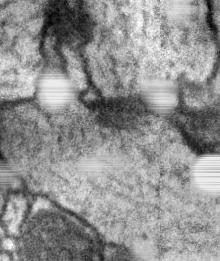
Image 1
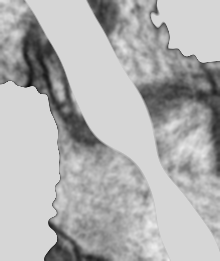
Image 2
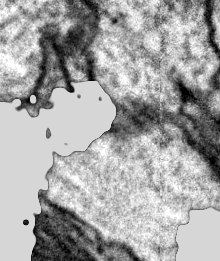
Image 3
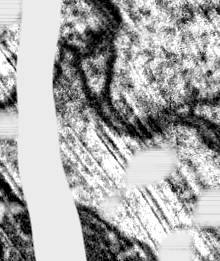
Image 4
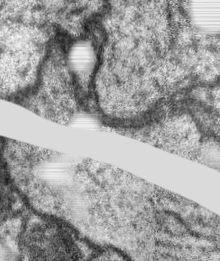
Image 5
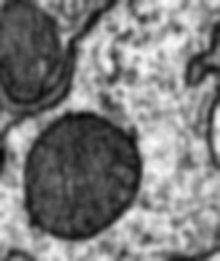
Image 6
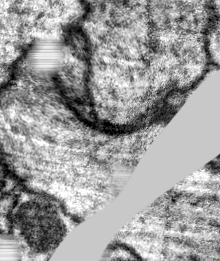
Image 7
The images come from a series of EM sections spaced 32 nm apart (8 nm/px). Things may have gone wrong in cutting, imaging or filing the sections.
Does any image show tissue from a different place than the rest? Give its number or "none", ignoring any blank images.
6

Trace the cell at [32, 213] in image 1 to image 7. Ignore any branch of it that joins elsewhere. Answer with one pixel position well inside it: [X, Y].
[41, 230]

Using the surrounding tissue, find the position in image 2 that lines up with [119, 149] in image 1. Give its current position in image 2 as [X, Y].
[95, 162]

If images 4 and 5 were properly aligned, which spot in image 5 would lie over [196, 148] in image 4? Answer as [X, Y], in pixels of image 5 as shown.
[185, 131]

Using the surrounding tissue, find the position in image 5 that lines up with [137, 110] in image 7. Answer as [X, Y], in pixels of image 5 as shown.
[147, 105]

